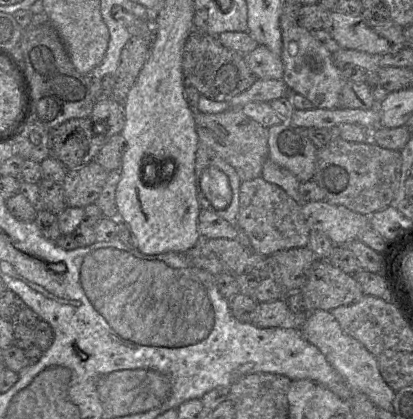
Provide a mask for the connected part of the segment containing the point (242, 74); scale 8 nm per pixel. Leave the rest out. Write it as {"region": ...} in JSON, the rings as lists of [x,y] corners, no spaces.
{"region":[[[193,31],[187,38],[182,53],[182,73],[185,87],[194,87],[201,96],[216,102],[230,102],[238,94],[249,89],[257,80],[257,76],[250,70],[244,60],[244,55],[223,46],[217,36],[204,31]]]}

